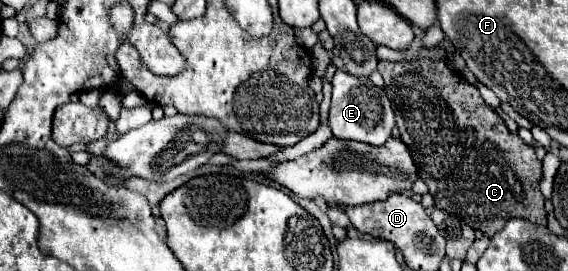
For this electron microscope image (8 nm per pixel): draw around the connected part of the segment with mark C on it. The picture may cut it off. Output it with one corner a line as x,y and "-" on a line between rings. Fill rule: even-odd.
413,59
413,61
379,61
379,73
385,79
385,95
389,97
401,139
411,149
419,177
429,185
435,197
435,207
459,215
475,231
493,237
505,221
513,217
527,219
537,225
547,225
543,195
539,193
541,163
535,149
509,133
503,119
479,95
475,85
469,85
443,59

